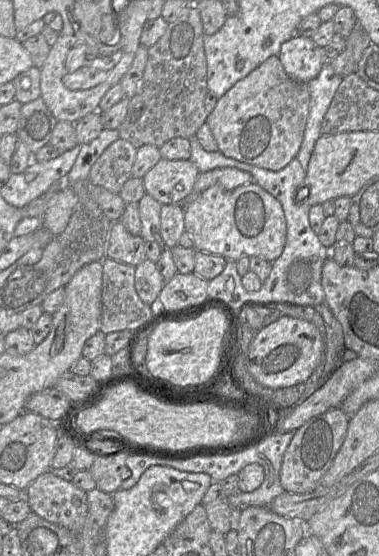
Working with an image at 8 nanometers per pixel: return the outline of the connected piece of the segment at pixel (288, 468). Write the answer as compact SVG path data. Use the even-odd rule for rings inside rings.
M337 407L311 418L294 432L280 469L280 482L284 491L306 494L315 490L345 440L349 421L350 418Z

